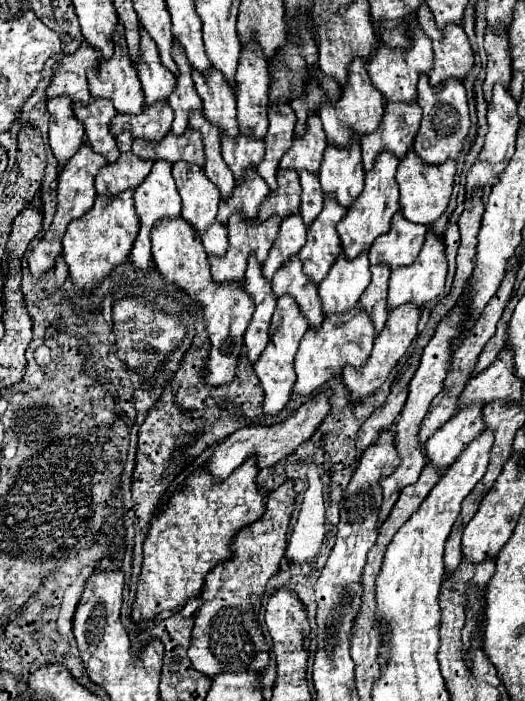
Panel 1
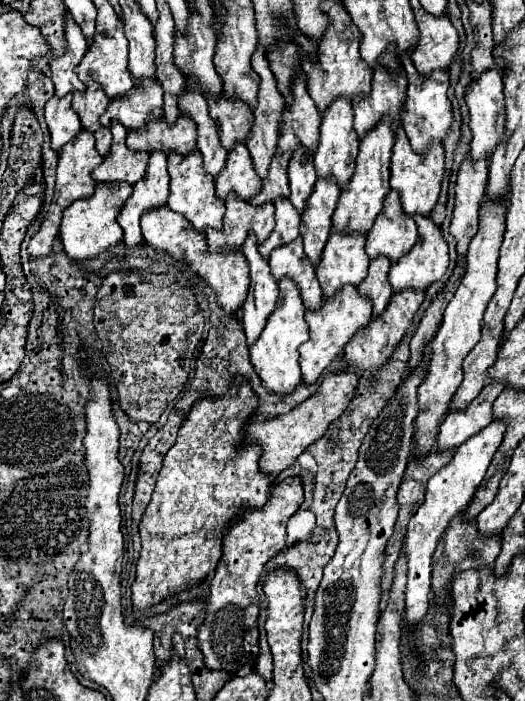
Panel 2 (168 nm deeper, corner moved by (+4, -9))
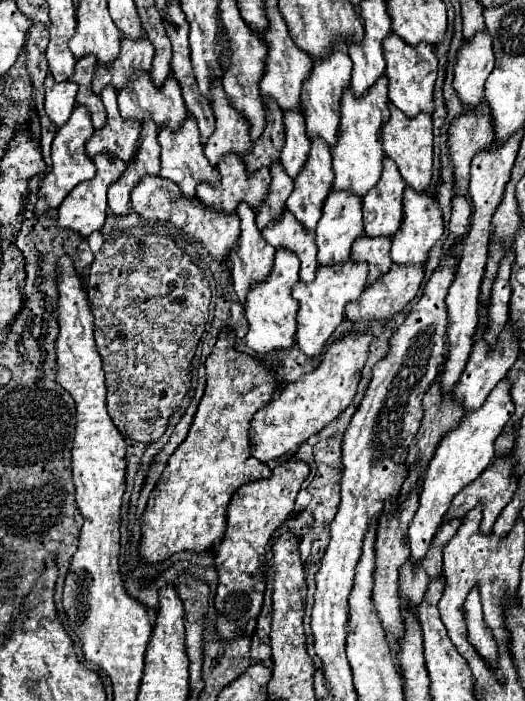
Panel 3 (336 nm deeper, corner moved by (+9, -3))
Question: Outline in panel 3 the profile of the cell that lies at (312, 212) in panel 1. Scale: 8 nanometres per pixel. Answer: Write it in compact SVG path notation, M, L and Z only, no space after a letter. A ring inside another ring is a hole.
M286 110L284 112L284 146L280 152L280 162L284 164L284 170L288 176L296 176L300 168L304 166L310 150L310 140L306 136L304 118L298 110Z

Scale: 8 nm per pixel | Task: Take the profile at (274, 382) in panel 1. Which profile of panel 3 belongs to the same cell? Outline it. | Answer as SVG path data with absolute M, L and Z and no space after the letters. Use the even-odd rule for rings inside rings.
M282 246L276 250L274 266L270 276L264 282L256 282L250 286L250 294L246 296L246 318L250 324L250 330L246 334L246 344L258 352L258 354L268 354L278 348L288 348L294 344L294 334L296 334L296 312L298 312L298 302L292 298L292 286L300 280L298 278L300 262L294 252L284 250Z

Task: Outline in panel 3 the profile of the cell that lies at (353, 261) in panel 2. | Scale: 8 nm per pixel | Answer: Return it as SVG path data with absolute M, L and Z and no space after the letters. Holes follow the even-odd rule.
M330 190L322 218L318 220L316 228L316 244L318 244L318 262L332 264L344 262L350 258L350 248L358 236L362 236L362 198L358 198L352 190Z

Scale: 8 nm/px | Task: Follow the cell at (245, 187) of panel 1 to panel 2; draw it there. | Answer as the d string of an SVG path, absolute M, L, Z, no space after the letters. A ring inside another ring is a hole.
M237 144L227 156L227 166L223 170L223 176L215 180L215 190L217 198L221 200L225 200L233 192L245 202L249 202L253 196L261 192L261 180L253 170L251 156L245 144Z

